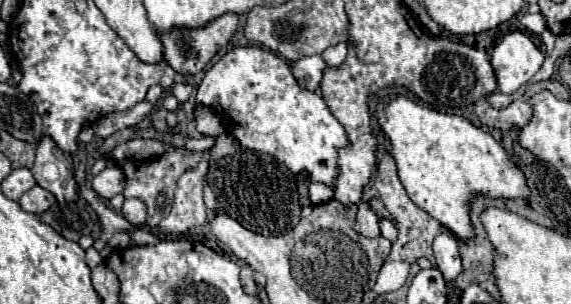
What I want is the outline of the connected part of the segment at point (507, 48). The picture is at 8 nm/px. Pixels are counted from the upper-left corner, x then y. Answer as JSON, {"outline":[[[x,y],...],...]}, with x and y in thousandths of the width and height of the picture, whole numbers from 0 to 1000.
{"outline":[[[914,105],[886,112],[862,164],[858,211],[869,250],[869,303],[897,309],[949,217],[953,178]]]}

